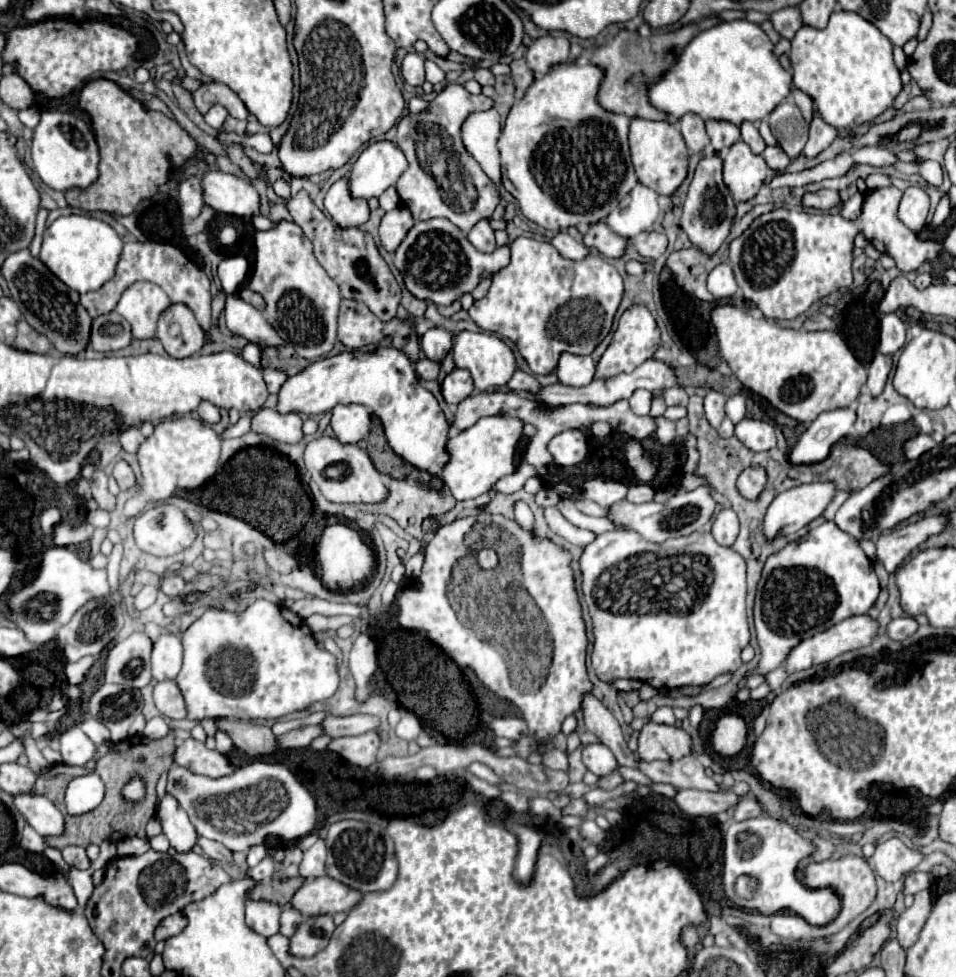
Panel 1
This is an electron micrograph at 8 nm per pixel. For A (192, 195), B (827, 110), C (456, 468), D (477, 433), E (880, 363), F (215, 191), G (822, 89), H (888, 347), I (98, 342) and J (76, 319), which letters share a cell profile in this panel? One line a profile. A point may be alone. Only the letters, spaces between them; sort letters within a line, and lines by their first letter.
A
B G
C D
E
F
H
I
J

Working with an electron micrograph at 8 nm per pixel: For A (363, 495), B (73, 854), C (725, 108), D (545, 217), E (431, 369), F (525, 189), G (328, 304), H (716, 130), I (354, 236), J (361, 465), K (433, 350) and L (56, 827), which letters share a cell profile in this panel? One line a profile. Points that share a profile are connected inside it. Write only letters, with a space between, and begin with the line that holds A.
A J
B
C
D F
E
G
H
I
K
L

